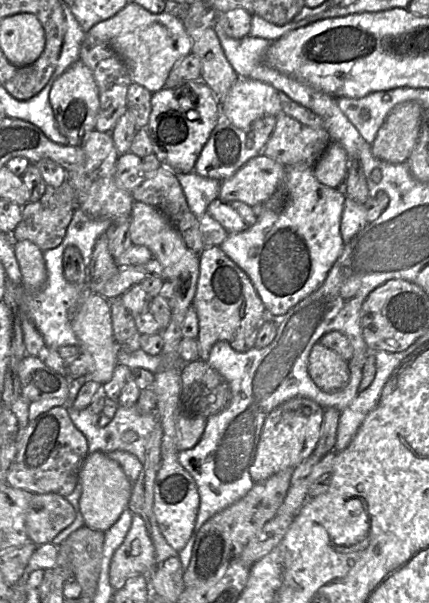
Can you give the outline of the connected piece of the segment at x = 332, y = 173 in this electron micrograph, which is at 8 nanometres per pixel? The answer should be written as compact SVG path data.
M332 141L314 166L317 180L330 187L344 185L348 174L349 157L346 150L338 142Z

